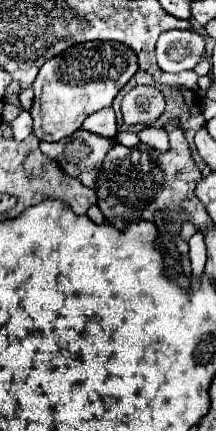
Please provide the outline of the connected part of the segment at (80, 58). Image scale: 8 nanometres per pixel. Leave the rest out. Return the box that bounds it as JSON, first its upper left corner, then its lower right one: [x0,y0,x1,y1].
[31,42,137,142]

